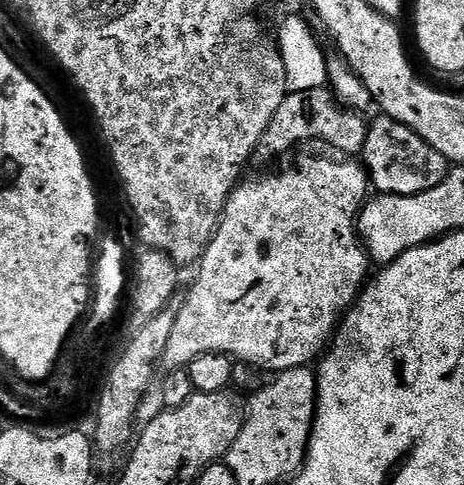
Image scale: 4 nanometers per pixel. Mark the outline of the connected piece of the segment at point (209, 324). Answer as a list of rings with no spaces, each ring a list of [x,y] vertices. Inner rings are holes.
[[[297,157],[293,158],[295,161],[291,169],[282,169],[279,173],[258,177],[255,181],[243,180],[231,193],[230,200],[226,202],[226,209],[222,213],[218,230],[214,232],[210,246],[202,253],[202,260],[197,262],[198,278],[195,279],[190,294],[185,294],[182,310],[176,315],[176,327],[172,327],[168,347],[162,356],[162,365],[167,370],[187,368],[192,363],[192,359],[200,359],[200,355],[225,353],[235,362],[245,363],[255,370],[257,370],[256,368],[271,369],[271,374],[277,375],[289,369],[300,369],[317,362],[323,350],[331,344],[342,318],[354,306],[359,293],[362,292],[371,276],[370,254],[367,253],[366,246],[362,243],[356,222],[362,214],[362,206],[366,204],[372,186],[365,168],[357,160],[338,159],[342,161],[333,161],[330,157]]]

